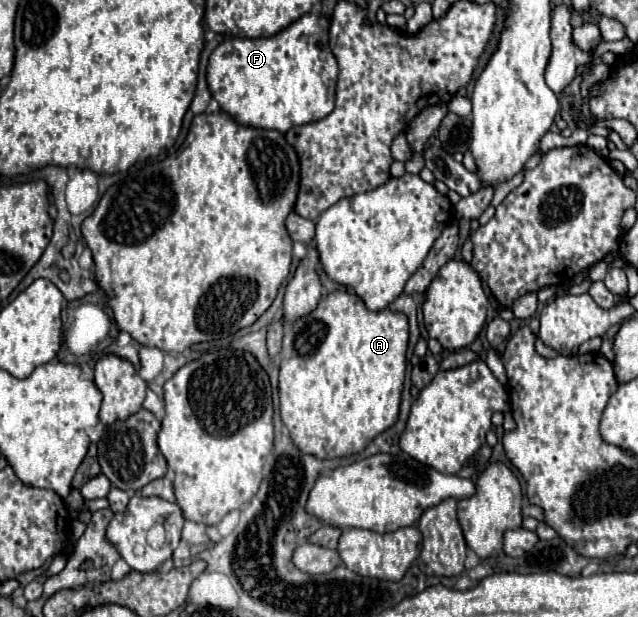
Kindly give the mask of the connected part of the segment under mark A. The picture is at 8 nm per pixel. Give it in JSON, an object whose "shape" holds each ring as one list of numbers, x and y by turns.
{"shape":[[347,288,323,296,317,308,285,328,279,400,281,420,301,452,341,458,363,452,399,416,409,322,403,312,371,312]]}

